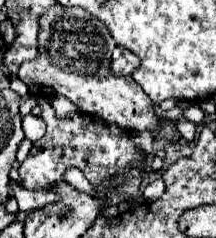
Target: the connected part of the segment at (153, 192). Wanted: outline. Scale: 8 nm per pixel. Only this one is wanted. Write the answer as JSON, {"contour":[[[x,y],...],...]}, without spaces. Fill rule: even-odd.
{"contour":[[[159,177],[159,179],[151,181],[151,183],[145,187],[143,199],[145,199],[145,201],[157,201],[163,193],[165,193],[165,183],[163,183],[163,179]]]}

